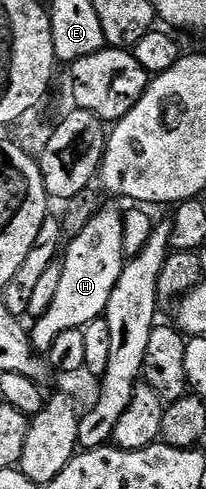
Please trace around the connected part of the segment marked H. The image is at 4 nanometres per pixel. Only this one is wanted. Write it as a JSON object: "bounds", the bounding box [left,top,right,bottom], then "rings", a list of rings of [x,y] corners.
{"bounds":[29,210,125,353],"rings":[[[118,210],[99,211],[80,229],[79,236],[71,244],[66,244],[61,259],[63,272],[57,285],[57,297],[53,297],[53,305],[49,305],[47,312],[34,320],[35,328],[32,326],[29,331],[31,345],[36,351],[46,353],[50,351],[53,341],[61,337],[61,333],[85,328],[94,319],[104,318],[109,297],[123,272],[125,256],[121,245],[122,232],[123,217]]]}

